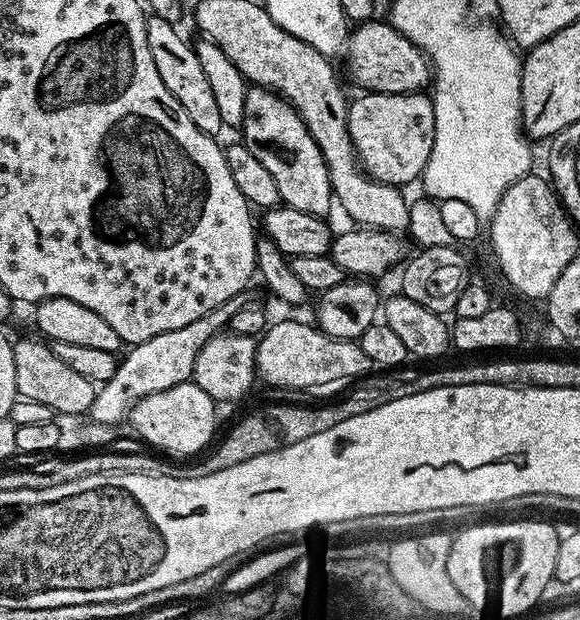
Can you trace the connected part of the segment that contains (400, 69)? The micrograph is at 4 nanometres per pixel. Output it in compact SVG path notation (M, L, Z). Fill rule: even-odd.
M384 19L358 23L348 38L348 52L343 60L344 63L349 63L350 78L365 92L411 94L412 92L425 92L431 84L431 65L428 56L419 50L419 46L415 46L415 42L411 42L411 38L399 34L399 30L395 30L392 24Z

